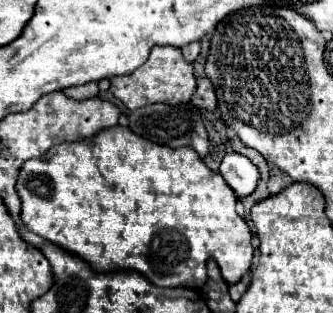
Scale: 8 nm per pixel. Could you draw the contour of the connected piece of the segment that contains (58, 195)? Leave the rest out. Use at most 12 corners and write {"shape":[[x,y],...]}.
{"shape":[[110,127],[24,163],[22,221],[92,271],[228,285],[254,249],[190,147]]}

